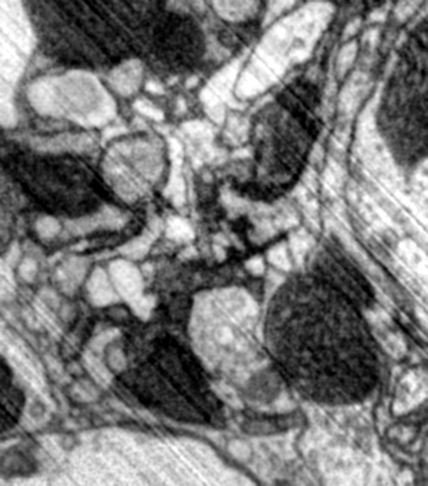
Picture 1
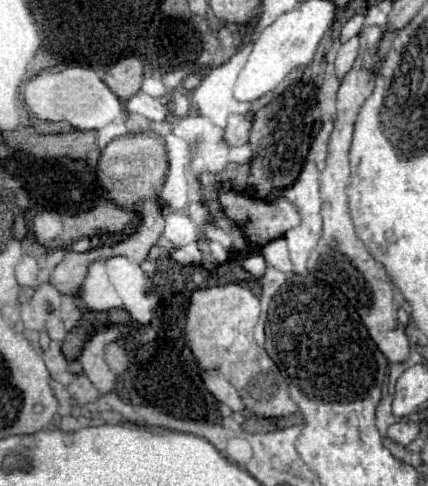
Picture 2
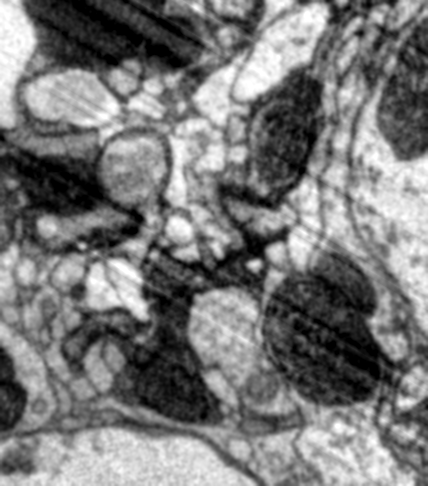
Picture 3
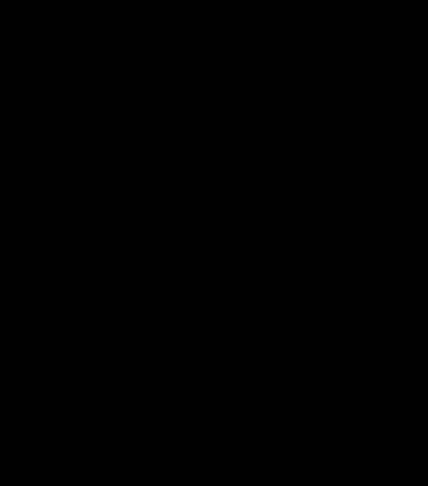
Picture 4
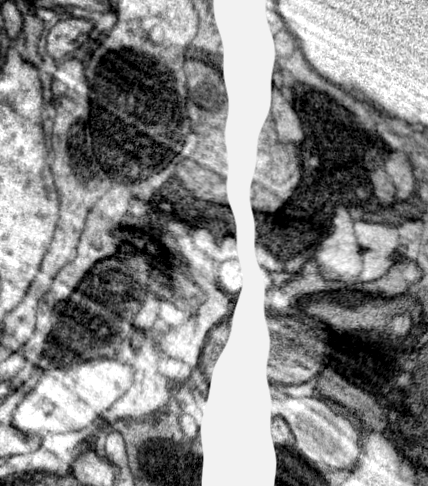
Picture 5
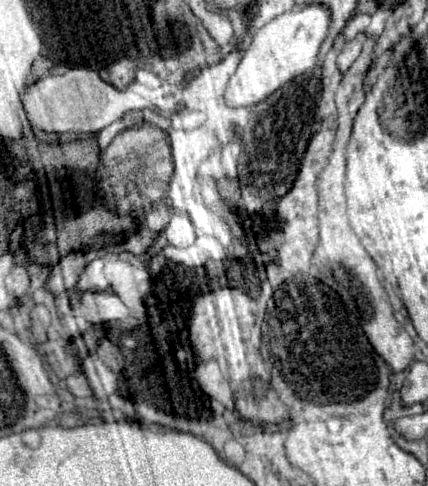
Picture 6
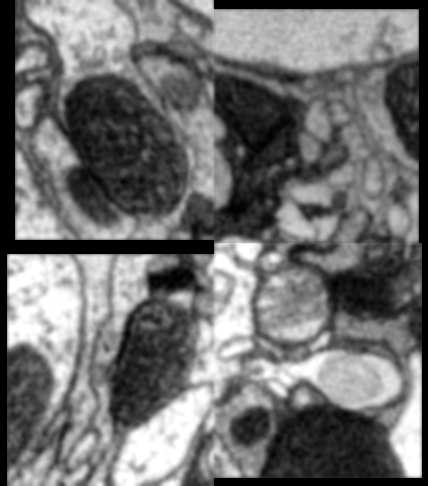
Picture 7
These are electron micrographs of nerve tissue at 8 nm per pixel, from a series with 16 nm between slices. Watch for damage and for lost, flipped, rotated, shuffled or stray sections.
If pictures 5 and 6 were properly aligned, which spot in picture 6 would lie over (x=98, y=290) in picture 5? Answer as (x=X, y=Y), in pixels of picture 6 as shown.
(x=282, y=159)

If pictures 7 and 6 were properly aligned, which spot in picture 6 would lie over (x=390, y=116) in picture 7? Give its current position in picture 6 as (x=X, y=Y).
(x=22, y=379)

